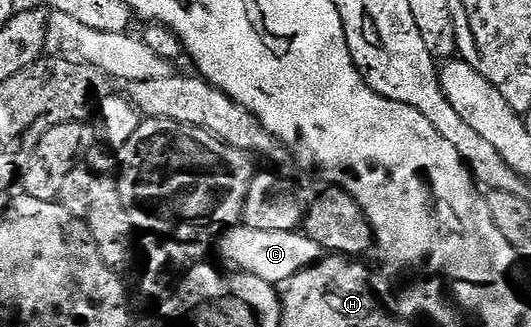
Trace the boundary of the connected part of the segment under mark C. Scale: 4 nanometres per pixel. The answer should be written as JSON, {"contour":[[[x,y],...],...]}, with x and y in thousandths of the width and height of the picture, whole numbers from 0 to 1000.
{"contour":[[[460,682],[422,703],[409,743],[409,761],[416,771],[418,792],[426,798],[426,804],[422,801],[426,813],[441,817],[460,835],[476,835],[516,878],[548,853],[548,841],[586,817],[608,783],[608,765],[601,743],[593,743],[593,731],[586,731],[571,706],[557,713],[488,706],[488,694],[465,694]]]}

